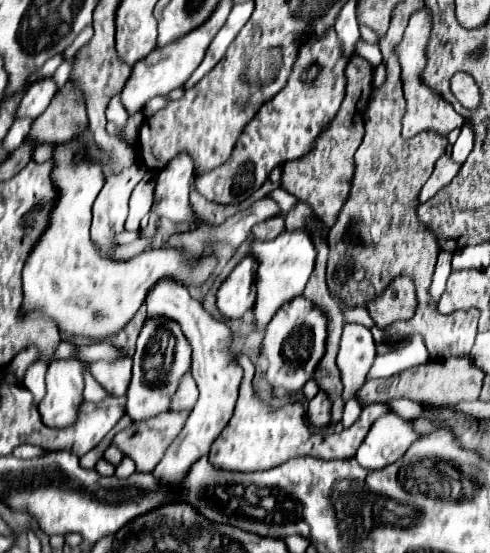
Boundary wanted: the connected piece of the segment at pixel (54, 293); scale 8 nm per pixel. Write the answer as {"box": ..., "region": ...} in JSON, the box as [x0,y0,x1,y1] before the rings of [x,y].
{"box":[21,140,215,338],"region":[[[75,140],[59,144],[53,152],[55,168],[53,182],[59,190],[59,202],[51,212],[47,232],[33,248],[23,268],[23,306],[21,314],[41,312],[49,316],[55,326],[71,336],[107,338],[119,334],[143,304],[147,290],[163,276],[173,276],[185,286],[199,286],[215,268],[215,258],[209,256],[199,262],[185,262],[177,250],[149,250],[127,262],[107,262],[89,238],[91,204],[105,182],[103,166],[91,162],[73,162],[81,144]]]}

